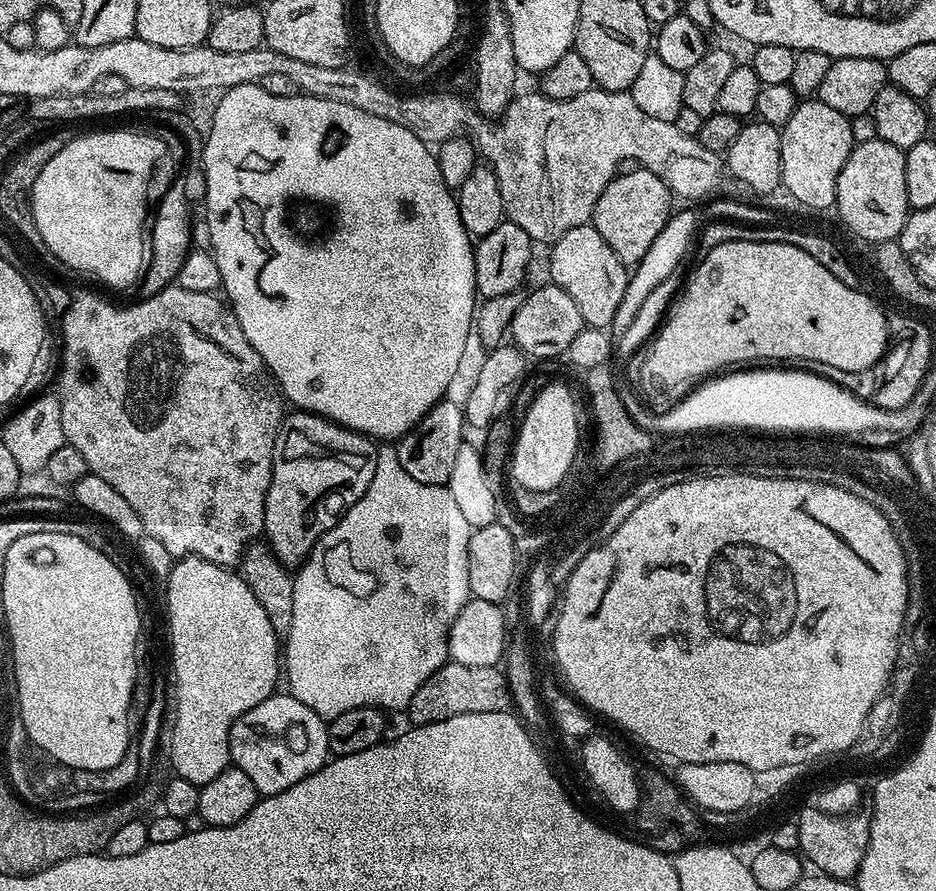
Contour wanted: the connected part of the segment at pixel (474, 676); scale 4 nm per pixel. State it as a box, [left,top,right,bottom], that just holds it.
[406,664,512,725]

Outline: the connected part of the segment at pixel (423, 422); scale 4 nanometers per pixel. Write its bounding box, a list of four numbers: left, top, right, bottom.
[394,398,465,485]

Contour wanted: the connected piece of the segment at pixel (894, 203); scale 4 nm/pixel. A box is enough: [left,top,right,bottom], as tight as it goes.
[834,138,910,246]

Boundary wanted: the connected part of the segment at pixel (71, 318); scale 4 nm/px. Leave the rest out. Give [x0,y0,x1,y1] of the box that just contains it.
[58,286,286,568]

